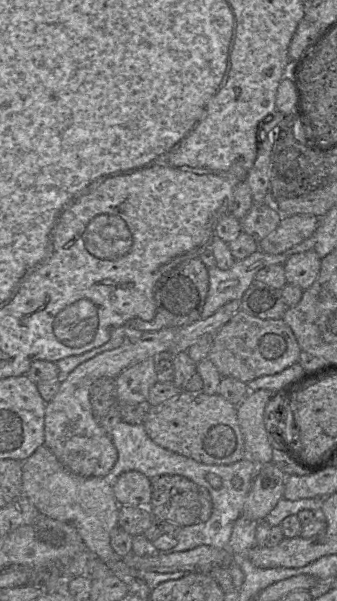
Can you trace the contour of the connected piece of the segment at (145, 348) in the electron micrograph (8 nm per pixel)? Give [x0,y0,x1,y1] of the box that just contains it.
[43,329,177,478]

